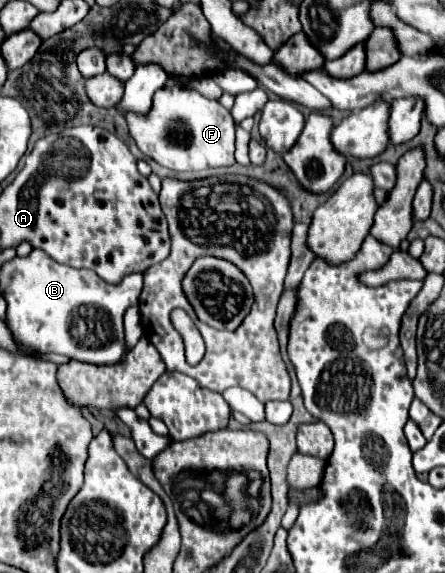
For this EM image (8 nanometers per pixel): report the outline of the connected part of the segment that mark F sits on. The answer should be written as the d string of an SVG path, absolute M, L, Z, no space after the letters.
M162 87L154 95L148 117L136 113L126 113L124 117L138 149L162 167L172 171L200 171L230 167L234 163L234 119L218 101L206 99L198 91Z

